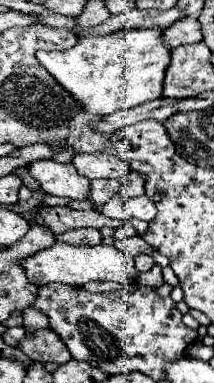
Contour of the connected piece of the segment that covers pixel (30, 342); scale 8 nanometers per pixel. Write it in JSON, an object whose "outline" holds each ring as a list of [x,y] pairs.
{"outline":[[[41,329],[35,335],[27,333],[27,337],[19,343],[19,349],[39,363],[51,361],[51,363],[63,365],[71,359],[67,347],[61,345],[61,339],[57,339],[57,335],[53,335],[53,331],[49,329]]]}

